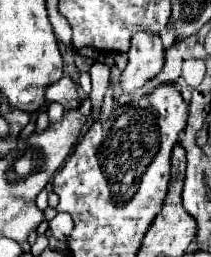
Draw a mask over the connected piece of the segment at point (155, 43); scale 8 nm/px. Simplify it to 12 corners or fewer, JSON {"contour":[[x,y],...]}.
{"contour":[[159,34],[131,38],[123,92],[141,88],[165,64]]}

